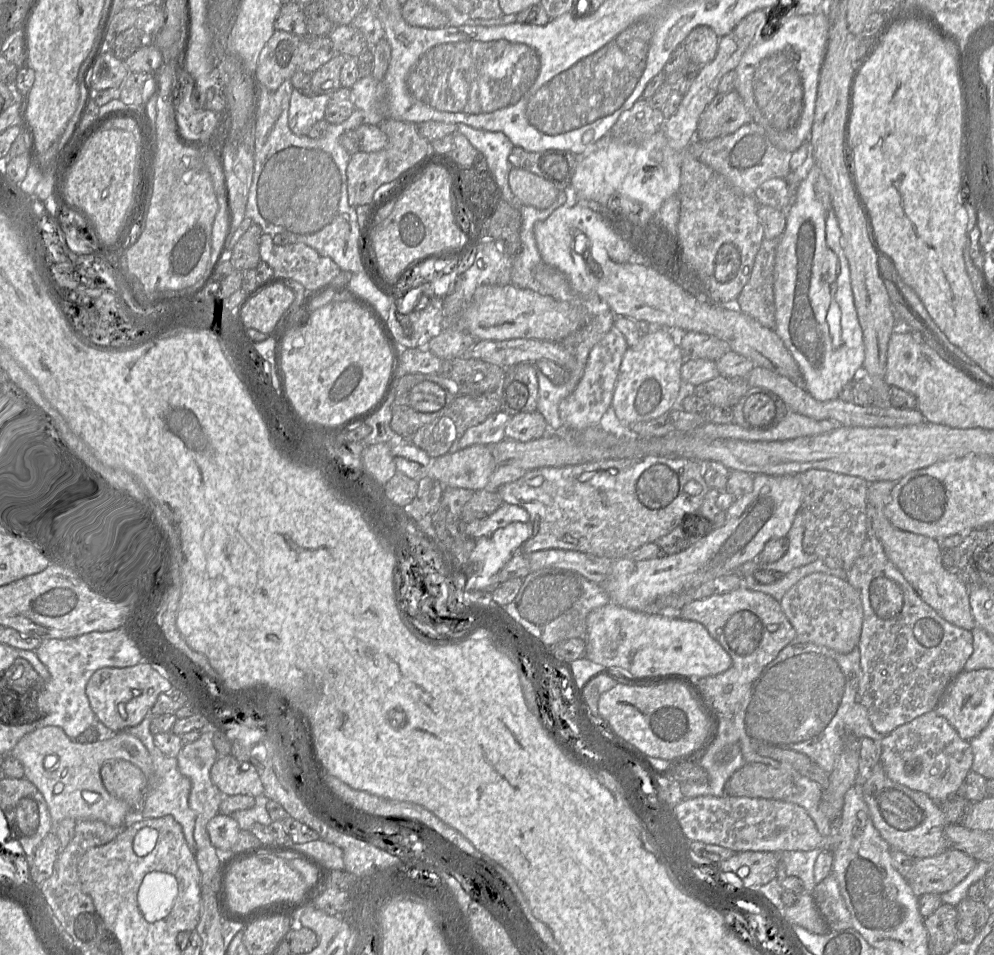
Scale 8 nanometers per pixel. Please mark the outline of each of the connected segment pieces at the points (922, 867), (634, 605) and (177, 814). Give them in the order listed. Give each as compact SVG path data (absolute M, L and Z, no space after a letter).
M948 847L937 855L918 858L905 878L917 896L925 893L941 895L960 883L973 870L976 863L977 860L966 852Z
M756 474L753 476L752 491L735 499L734 503L725 512L726 520L722 527L713 529L708 535L676 554L646 560L611 559L609 576L598 584L606 590L611 602L621 607L647 614L680 618L681 609L692 602L690 589L696 589L715 577L735 573L743 564L755 560L769 540L787 537L795 516L802 505L802 497L803 486L796 475Z
M150 711L137 726L127 728L123 731L137 737L146 747L152 760L152 775L147 779L147 792L141 808L138 810L138 817L144 819L172 816L182 827L184 838L191 852L196 854L196 843L193 832L195 826L195 814L188 804L191 790L190 780L183 776L177 765L176 757L164 755L154 744L154 735L150 732L150 723L153 716Z

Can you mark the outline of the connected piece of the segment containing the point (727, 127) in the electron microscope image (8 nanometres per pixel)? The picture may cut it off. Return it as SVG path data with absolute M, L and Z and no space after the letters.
M736 90L718 93L702 114L696 140L708 141L729 135L752 121Z

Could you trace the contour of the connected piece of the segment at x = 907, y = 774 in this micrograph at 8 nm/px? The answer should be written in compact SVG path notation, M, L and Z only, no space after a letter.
M935 710L927 712L900 725L879 742L880 762L886 775L913 790L926 793L936 802L943 801L950 794L957 793L971 770L974 754L970 741L960 737L949 721Z

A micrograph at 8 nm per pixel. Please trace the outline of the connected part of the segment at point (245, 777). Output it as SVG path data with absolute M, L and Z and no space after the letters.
M219 756L210 770L210 777L222 796L263 795L260 777L251 765L241 764L234 756Z

